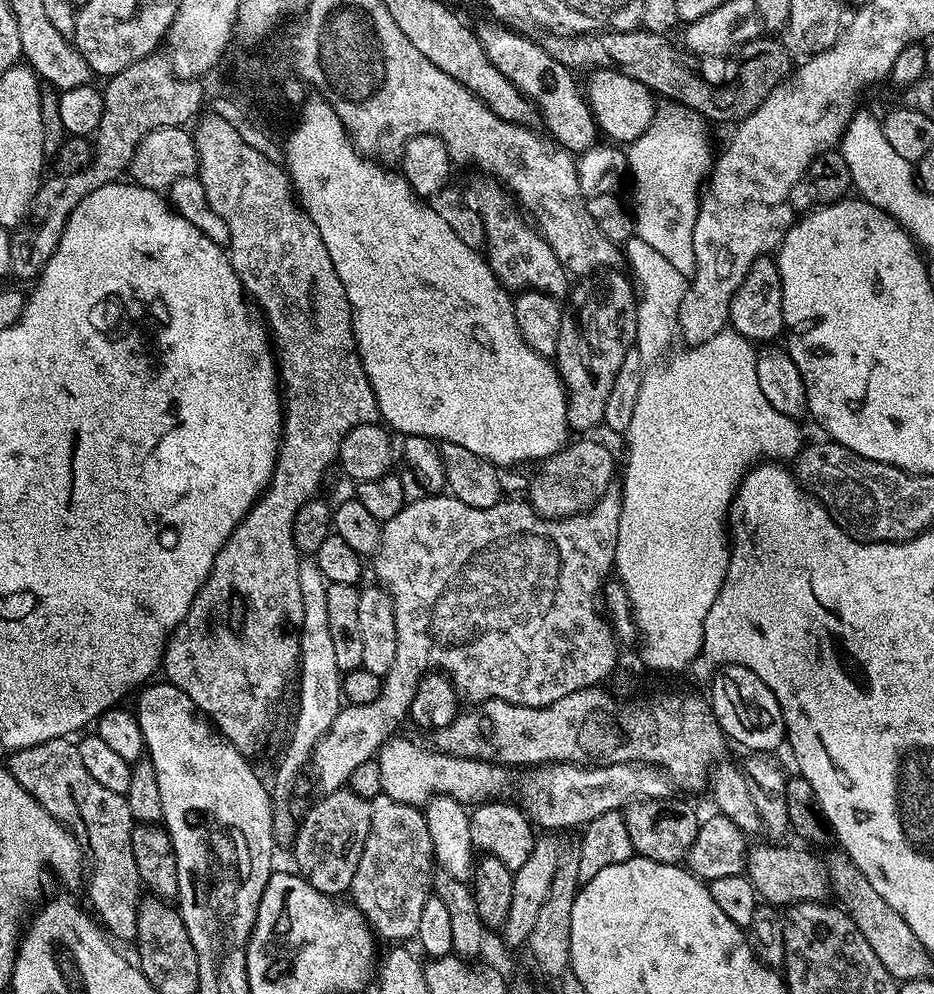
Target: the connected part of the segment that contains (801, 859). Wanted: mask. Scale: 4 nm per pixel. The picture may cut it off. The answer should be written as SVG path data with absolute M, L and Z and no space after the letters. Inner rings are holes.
M768 842L772 844L760 844L749 847L746 875L748 881L756 888L757 897L761 901L787 906L797 904L800 900L823 901L829 894L828 870L823 859L815 856L815 851L807 847L791 848L784 842Z

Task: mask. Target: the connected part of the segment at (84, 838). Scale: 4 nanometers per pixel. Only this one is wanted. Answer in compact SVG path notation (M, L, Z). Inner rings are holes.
M62 736L12 753L7 757L6 767L10 774L14 774L18 786L22 786L22 790L29 792L56 821L63 824L79 842L83 855L92 859L86 864L88 898L103 927L117 941L135 941L138 930L136 908L142 899L142 885L138 862L134 862L134 821L128 797L114 794L114 790L106 790L106 786L98 783L87 772L76 744Z

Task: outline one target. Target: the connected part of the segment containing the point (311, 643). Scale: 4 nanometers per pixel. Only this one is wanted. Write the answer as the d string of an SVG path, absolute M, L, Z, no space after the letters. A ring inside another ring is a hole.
M314 558L301 559L298 566L298 586L302 590L302 626L300 627L300 663L298 665L298 680L300 676L300 693L296 696L296 721L292 724L292 737L284 748L284 757L280 760L280 769L276 772L276 781L271 781L270 791L272 794L272 836L276 839L277 845L288 846L296 839L298 827L298 816L288 812L288 799L292 796L292 787L300 776L303 768L307 769L310 764L310 757L316 749L326 730L334 726L334 718L338 718L340 709L345 703L344 691L342 690L342 673L336 661L334 641L330 635L330 622L326 607L326 590L328 579L318 570L318 562Z

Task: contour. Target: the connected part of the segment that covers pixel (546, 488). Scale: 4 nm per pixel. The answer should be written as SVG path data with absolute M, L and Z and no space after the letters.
M586 436L564 445L552 456L541 461L538 472L531 478L528 486L527 503L540 516L548 519L579 515L592 508L608 487L614 476L614 456L602 443Z

